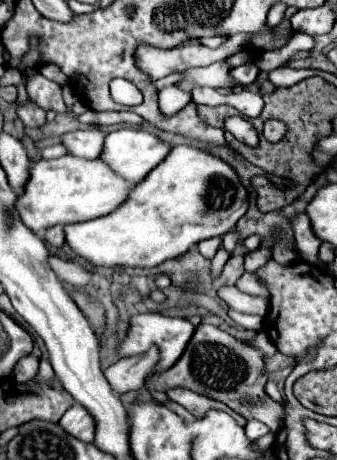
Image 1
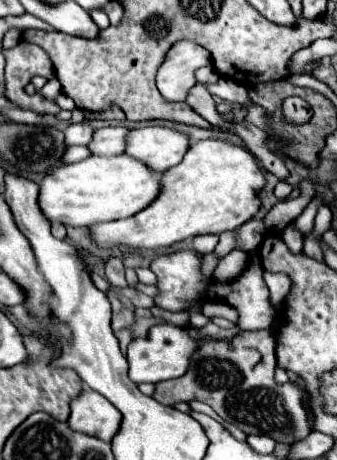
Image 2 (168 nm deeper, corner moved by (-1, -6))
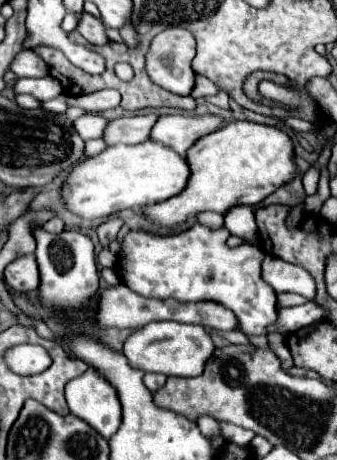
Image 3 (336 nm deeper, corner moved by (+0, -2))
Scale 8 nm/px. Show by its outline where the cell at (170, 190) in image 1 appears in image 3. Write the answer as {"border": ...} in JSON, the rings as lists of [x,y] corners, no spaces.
{"border":[[[247,120],[229,122],[209,136],[203,136],[187,152],[187,162],[191,166],[187,188],[165,202],[145,206],[145,214],[161,226],[181,224],[189,214],[205,210],[225,214],[237,204],[257,206],[279,186],[291,182],[299,172],[291,136],[277,126]]]}

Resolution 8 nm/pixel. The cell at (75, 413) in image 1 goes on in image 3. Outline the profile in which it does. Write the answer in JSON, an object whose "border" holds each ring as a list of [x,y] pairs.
{"border":[[[87,368],[65,386],[69,410],[109,440],[121,424],[121,402],[117,390],[95,370]]]}

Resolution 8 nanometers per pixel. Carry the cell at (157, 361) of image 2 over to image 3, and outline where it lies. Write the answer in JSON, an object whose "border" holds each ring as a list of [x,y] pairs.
{"border":[[[151,322],[143,330],[135,330],[123,348],[131,366],[145,372],[161,372],[165,376],[199,376],[213,356],[215,344],[203,326],[181,322]]]}

